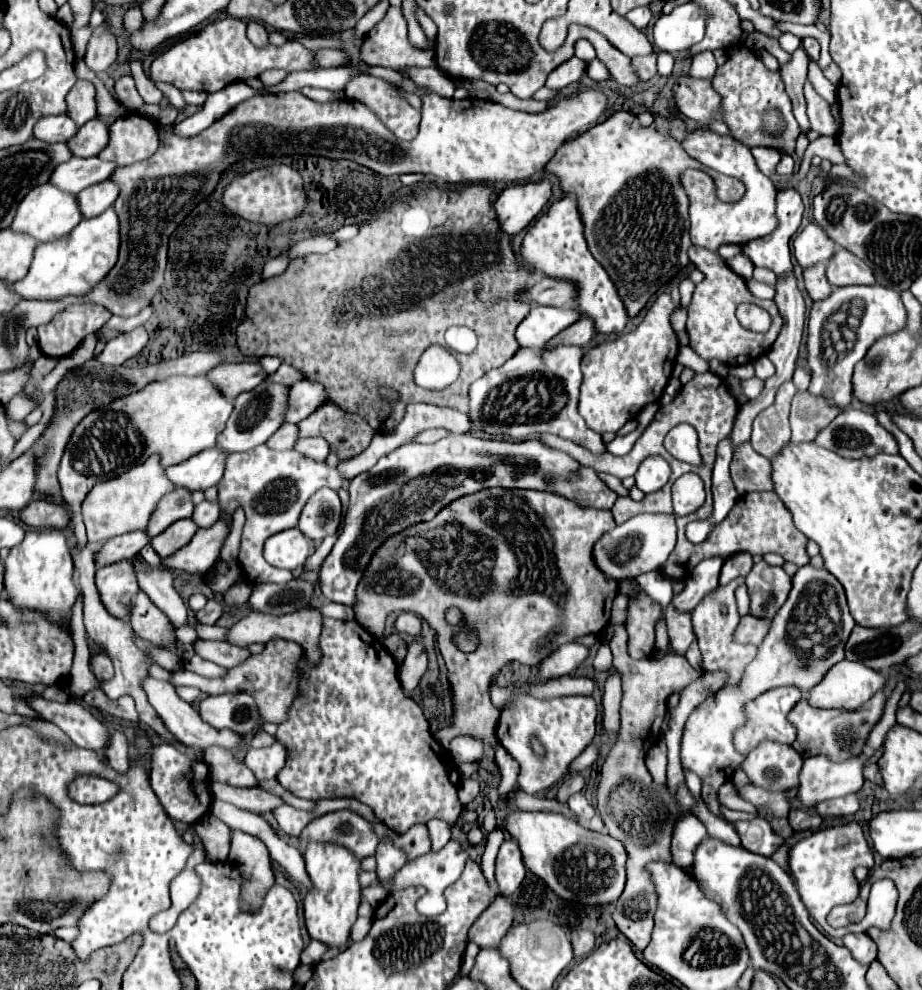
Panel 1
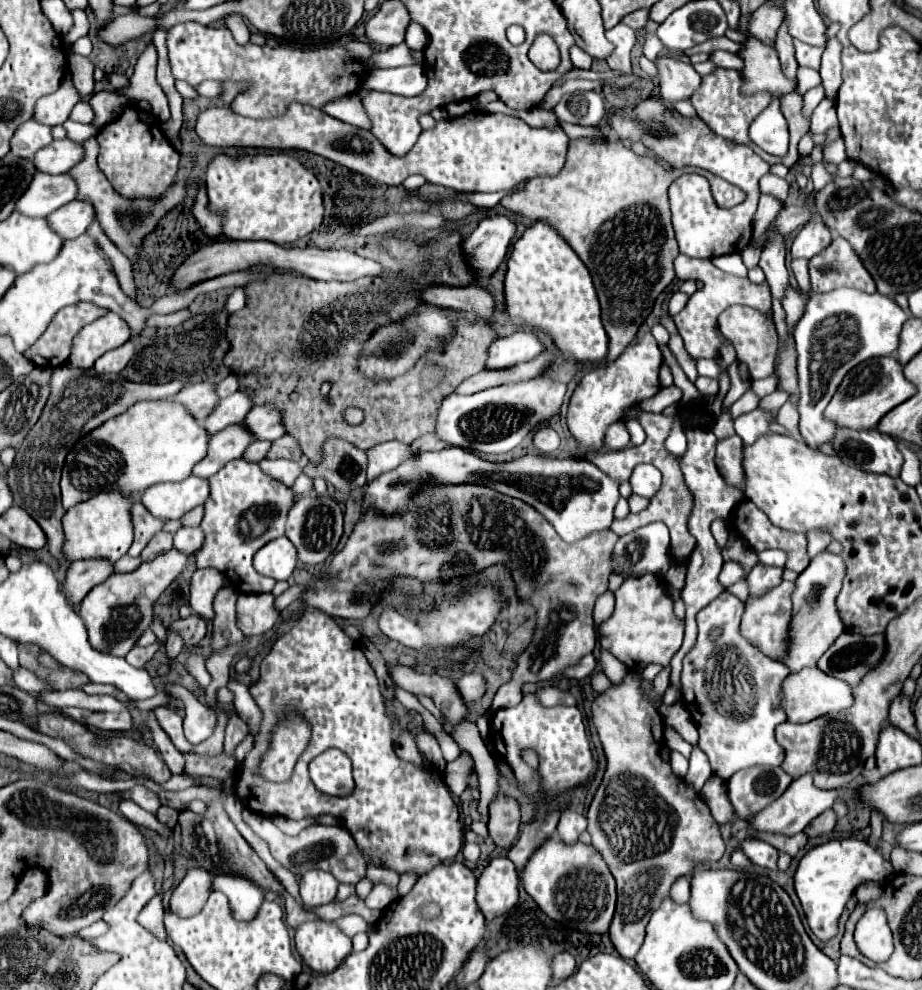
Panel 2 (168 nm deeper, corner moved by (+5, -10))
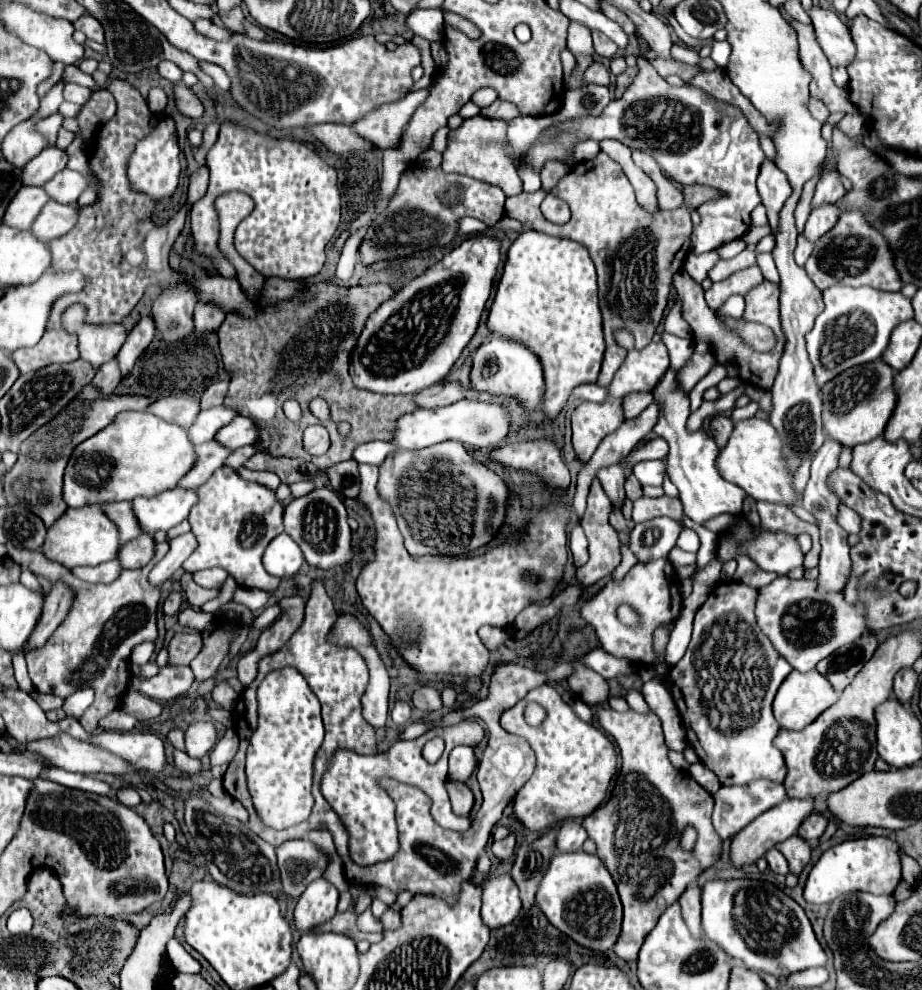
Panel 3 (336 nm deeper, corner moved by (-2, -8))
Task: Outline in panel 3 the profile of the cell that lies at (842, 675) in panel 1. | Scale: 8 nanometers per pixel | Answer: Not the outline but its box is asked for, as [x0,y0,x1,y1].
[773,670,839,730]

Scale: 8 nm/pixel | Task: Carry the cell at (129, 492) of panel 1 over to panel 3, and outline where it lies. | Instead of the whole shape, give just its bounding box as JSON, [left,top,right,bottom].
[41,506,121,568]

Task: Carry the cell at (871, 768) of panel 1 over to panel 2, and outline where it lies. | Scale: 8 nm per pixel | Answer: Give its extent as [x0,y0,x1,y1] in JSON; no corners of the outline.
[868,810,884,848]

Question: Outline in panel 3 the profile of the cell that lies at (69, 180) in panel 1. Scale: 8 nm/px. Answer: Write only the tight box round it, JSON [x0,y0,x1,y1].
[3,186,49,230]

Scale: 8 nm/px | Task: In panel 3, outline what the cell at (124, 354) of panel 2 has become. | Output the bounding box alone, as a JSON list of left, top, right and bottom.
[91,360,121,396]

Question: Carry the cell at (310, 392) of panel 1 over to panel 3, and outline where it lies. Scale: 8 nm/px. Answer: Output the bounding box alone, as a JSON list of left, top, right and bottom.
[217,416,259,450]

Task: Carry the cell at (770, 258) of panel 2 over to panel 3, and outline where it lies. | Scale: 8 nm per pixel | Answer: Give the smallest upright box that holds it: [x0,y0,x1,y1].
[757,158,791,234]

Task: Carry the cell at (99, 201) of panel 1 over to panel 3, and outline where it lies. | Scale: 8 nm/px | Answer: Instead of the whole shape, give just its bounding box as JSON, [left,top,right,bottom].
[31,202,77,242]

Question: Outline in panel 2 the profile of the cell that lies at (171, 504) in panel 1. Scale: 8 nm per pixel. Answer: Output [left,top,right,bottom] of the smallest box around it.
[128,502,166,556]

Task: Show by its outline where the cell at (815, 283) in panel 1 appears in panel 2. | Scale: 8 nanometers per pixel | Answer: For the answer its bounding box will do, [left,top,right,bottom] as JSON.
[792,260,812,296]

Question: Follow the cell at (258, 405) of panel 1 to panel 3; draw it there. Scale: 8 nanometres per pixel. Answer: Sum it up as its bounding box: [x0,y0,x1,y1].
[177,440,229,490]

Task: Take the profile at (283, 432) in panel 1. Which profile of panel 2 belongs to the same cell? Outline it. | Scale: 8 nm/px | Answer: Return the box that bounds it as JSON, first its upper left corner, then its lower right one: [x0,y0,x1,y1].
[244,442,270,462]

